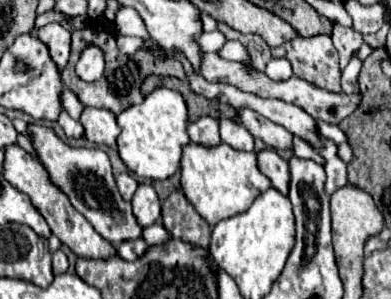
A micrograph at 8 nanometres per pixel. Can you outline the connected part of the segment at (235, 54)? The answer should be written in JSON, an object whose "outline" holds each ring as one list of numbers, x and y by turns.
{"outline":[[227,41,227,43,223,45,223,49,219,51,219,55,221,55,223,59,243,61,243,63,247,63,247,65,249,65,249,55,247,55,245,47,243,47,239,41]]}

